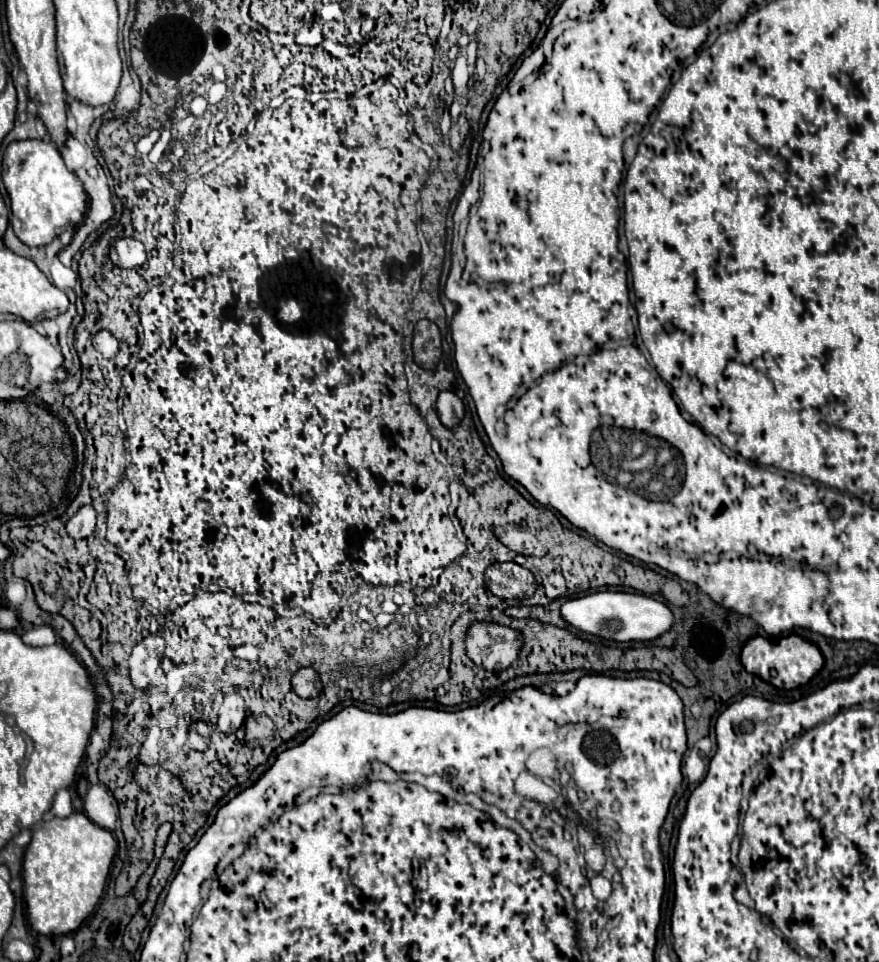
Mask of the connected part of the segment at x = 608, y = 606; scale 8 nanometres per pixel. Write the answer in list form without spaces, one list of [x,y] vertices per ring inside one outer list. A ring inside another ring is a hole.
[[[594,592],[582,598],[574,598],[564,602],[560,608],[562,618],[580,628],[582,632],[602,636],[606,640],[616,640],[616,642],[630,642],[630,640],[642,640],[650,642],[662,636],[664,632],[670,630],[674,616],[664,602],[658,602],[650,596],[644,594],[632,594],[632,592]]]

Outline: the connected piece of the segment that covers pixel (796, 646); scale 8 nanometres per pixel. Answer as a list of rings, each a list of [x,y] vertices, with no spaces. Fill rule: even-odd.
[[[796,634],[782,636],[782,638],[764,638],[756,636],[750,638],[742,648],[742,664],[750,674],[760,676],[762,680],[770,682],[776,688],[792,690],[806,684],[824,664],[824,656],[820,648]]]

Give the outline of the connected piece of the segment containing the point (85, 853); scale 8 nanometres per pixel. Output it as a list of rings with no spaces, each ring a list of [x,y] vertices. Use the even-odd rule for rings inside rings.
[[[74,812],[68,818],[48,818],[44,820],[32,834],[32,842],[24,852],[24,898],[28,906],[28,922],[34,932],[46,936],[60,936],[74,932],[94,910],[98,904],[106,876],[110,870],[110,862],[116,854],[116,840],[106,830],[88,820],[84,812]]]

